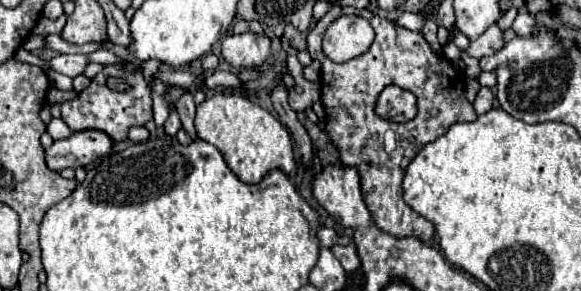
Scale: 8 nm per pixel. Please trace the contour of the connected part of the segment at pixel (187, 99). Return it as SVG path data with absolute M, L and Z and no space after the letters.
M185 92L179 100L177 100L177 114L181 118L181 124L183 128L187 130L187 134L197 140L197 134L195 134L195 128L193 128L193 118L195 118L195 102L193 102L193 94L191 92Z

